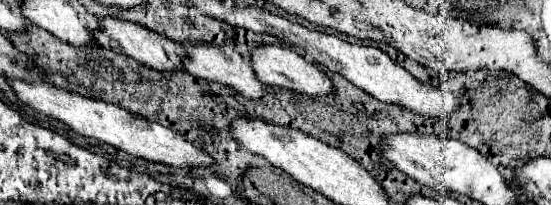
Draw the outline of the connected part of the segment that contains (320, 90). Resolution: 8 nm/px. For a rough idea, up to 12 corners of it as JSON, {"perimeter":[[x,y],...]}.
{"perimeter":[[257,44],[249,64],[257,80],[309,96],[331,80],[281,44]]}

